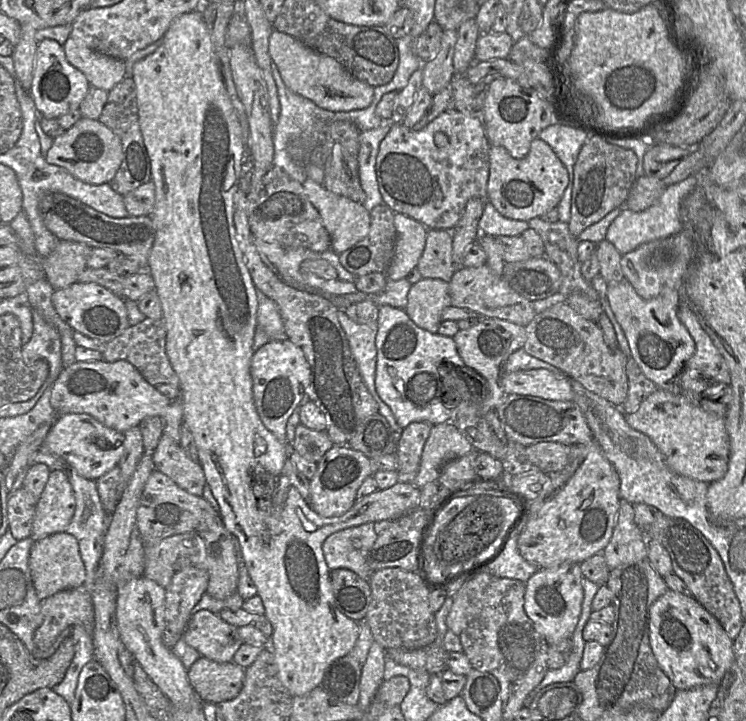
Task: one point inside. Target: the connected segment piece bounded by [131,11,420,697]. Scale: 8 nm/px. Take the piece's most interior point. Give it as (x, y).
(193, 138)

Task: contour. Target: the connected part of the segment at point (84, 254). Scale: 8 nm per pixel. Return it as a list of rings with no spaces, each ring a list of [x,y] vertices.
[[[59,240],[52,252],[43,258],[44,277],[55,290],[77,282],[91,250],[84,243]]]

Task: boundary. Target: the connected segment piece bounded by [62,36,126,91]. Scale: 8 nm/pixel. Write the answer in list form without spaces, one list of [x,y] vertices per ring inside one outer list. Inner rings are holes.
[[[70,36],[62,45],[68,62],[80,70],[90,86],[110,91],[125,78],[125,62],[88,48]]]

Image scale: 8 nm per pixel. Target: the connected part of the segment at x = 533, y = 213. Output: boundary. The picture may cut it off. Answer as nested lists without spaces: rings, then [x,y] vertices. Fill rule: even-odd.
[[[535,138],[530,145],[528,154],[522,159],[515,159],[503,148],[490,146],[489,149],[489,178],[487,183],[487,201],[504,217],[528,221],[541,217],[559,204],[568,185],[567,169],[557,157],[553,149],[540,138]]]

